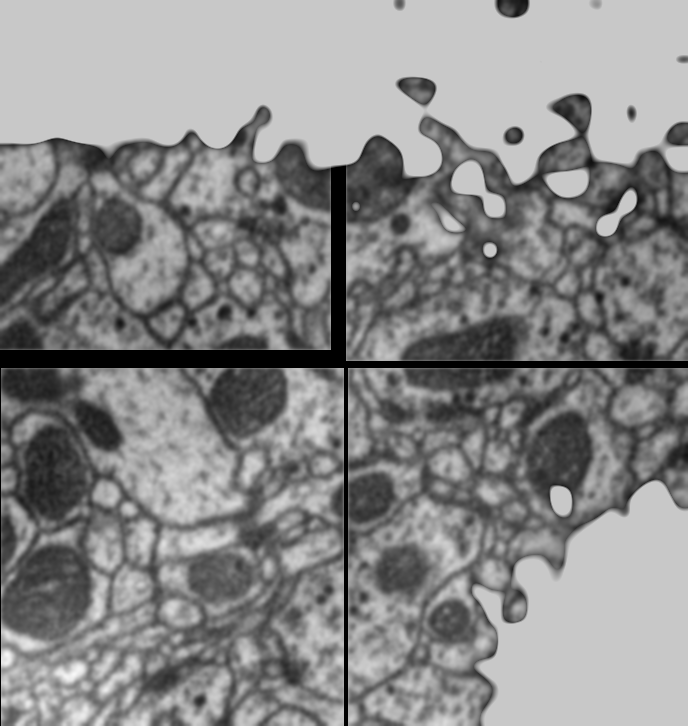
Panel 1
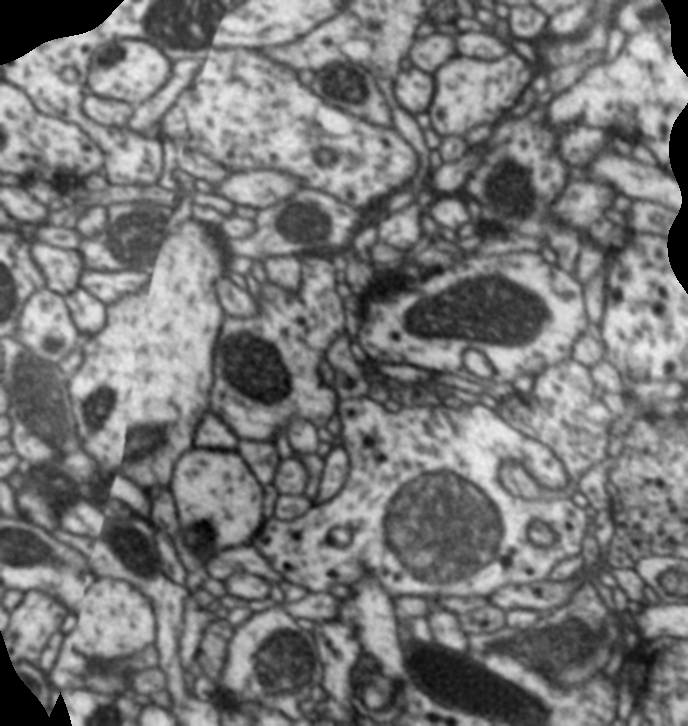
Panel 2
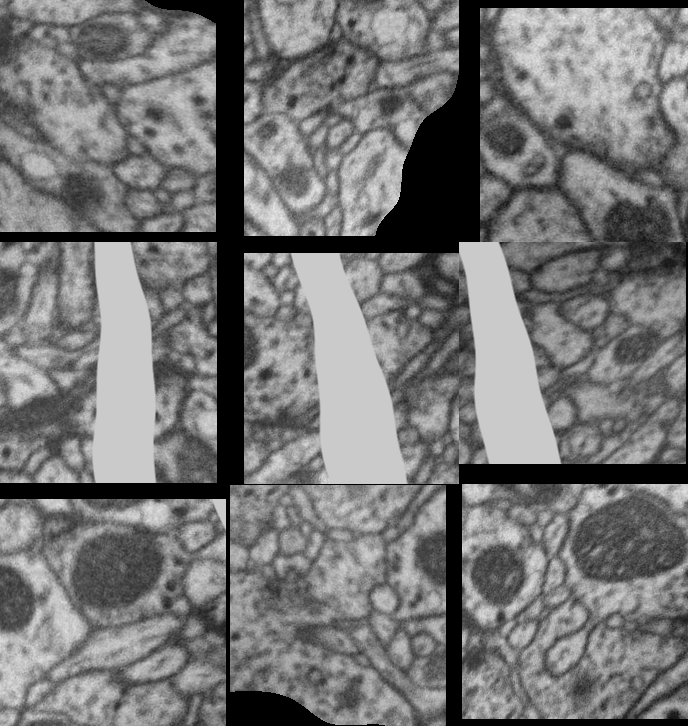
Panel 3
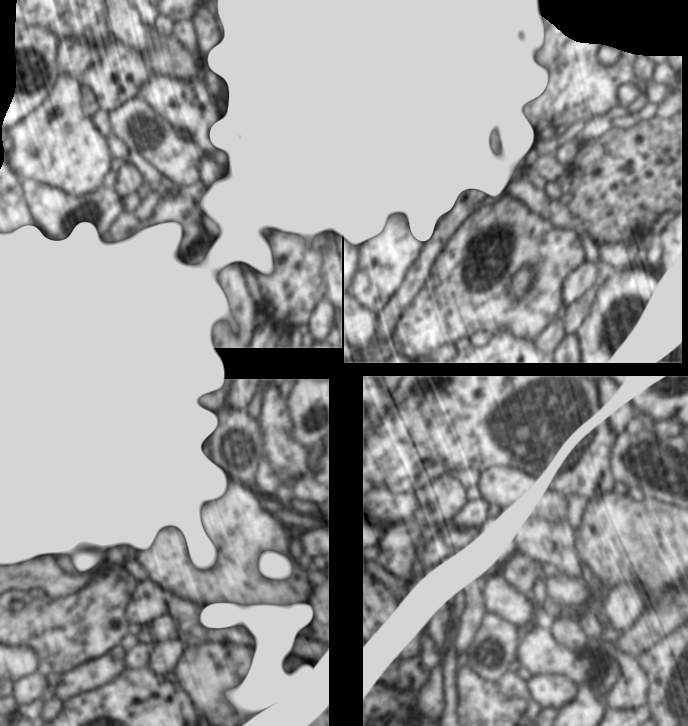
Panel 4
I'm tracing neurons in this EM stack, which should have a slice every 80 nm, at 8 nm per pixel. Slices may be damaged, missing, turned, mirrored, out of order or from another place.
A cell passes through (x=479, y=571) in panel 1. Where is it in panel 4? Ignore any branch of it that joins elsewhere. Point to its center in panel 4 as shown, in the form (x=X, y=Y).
(x=549, y=691)

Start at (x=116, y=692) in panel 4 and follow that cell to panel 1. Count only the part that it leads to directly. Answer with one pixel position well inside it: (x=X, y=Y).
(x=195, y=699)

